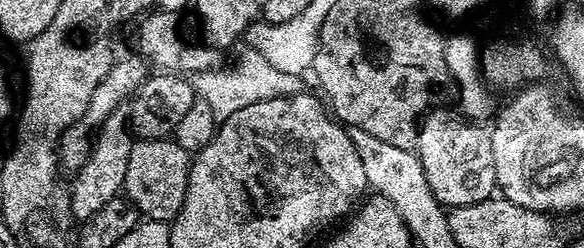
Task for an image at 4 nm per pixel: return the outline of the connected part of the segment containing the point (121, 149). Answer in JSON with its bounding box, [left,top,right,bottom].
[67,118,134,222]

